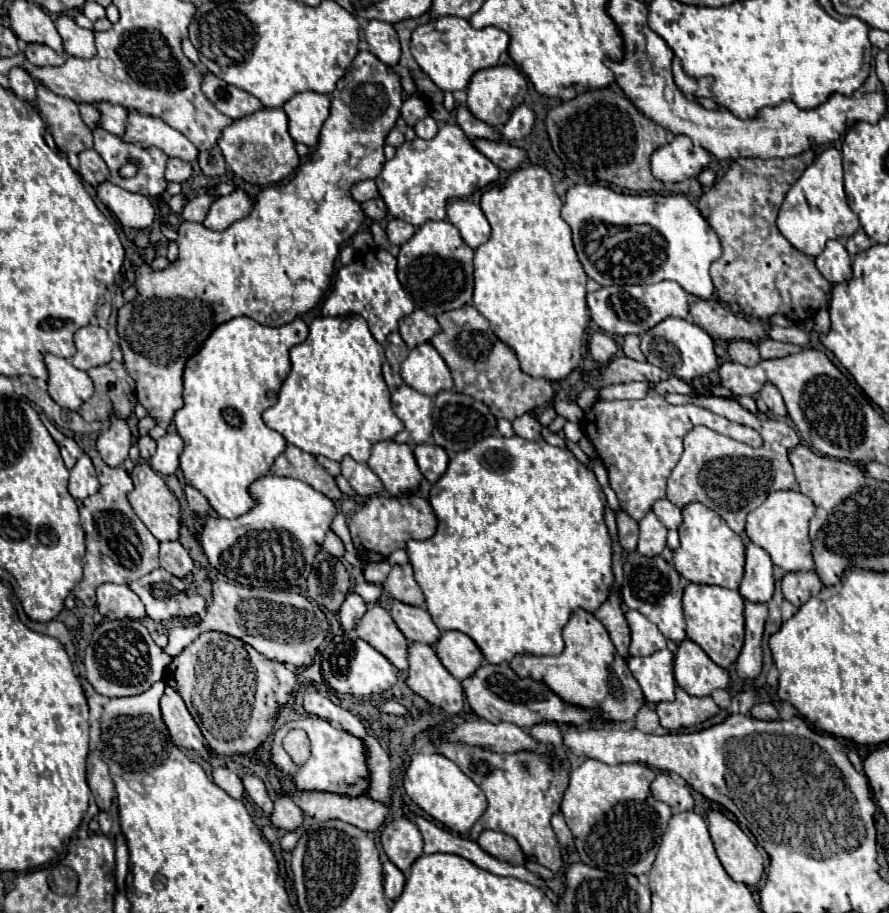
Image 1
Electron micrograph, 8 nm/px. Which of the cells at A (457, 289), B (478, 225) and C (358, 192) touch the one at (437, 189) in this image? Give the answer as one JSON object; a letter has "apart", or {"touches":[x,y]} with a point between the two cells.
{"A":{"touches":[430,220]},"B":{"touches":[451,201]},"C":{"touches":[377,187]}}

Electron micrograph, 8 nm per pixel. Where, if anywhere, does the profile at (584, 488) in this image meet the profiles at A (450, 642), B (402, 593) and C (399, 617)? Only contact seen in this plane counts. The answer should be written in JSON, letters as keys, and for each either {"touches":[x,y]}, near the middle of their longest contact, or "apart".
{"A":{"touches":[470,638]},"B":{"touches":[417,583]},"C":{"touches":[432,619]}}

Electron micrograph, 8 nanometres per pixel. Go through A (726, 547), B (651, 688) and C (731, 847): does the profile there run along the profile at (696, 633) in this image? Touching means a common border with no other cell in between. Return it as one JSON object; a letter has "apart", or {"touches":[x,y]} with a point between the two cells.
{"A":{"touches":[712,584]},"B":"apart","C":"apart"}

